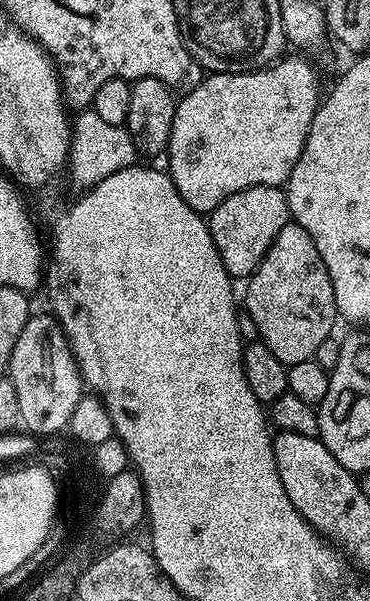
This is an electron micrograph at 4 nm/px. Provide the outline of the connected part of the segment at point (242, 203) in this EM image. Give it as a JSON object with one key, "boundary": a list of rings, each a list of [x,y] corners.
{"boundary":[[[253,186],[249,190],[241,190],[225,198],[221,206],[209,213],[211,237],[221,254],[225,270],[233,278],[247,278],[257,270],[261,258],[265,258],[267,247],[287,223],[287,193],[282,187]]]}

